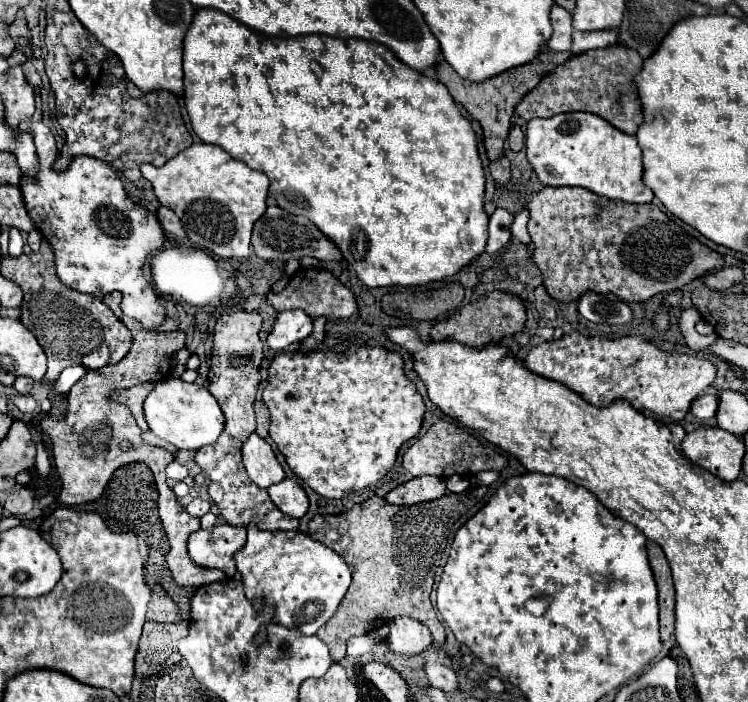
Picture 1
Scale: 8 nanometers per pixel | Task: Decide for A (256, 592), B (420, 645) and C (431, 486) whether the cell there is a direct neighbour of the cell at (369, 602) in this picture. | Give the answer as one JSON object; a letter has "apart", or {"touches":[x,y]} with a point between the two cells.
{"A":{"touches":[346,564]},"B":{"touches":[418,622]},"C":{"touches":[414,504]}}

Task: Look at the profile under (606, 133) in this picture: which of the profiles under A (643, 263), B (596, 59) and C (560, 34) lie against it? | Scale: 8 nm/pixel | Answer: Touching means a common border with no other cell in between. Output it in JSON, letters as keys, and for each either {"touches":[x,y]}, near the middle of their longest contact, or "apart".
{"A":{"touches":[598,194]},"B":{"touches":[586,112]},"C":"apart"}

